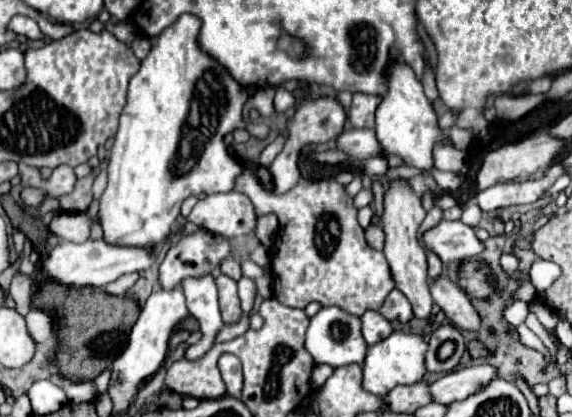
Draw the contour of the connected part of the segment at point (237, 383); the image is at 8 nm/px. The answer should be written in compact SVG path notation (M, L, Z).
M222 354L218 360L218 368L222 374L222 380L226 384L226 390L230 396L240 398L242 392L242 364L234 354Z

